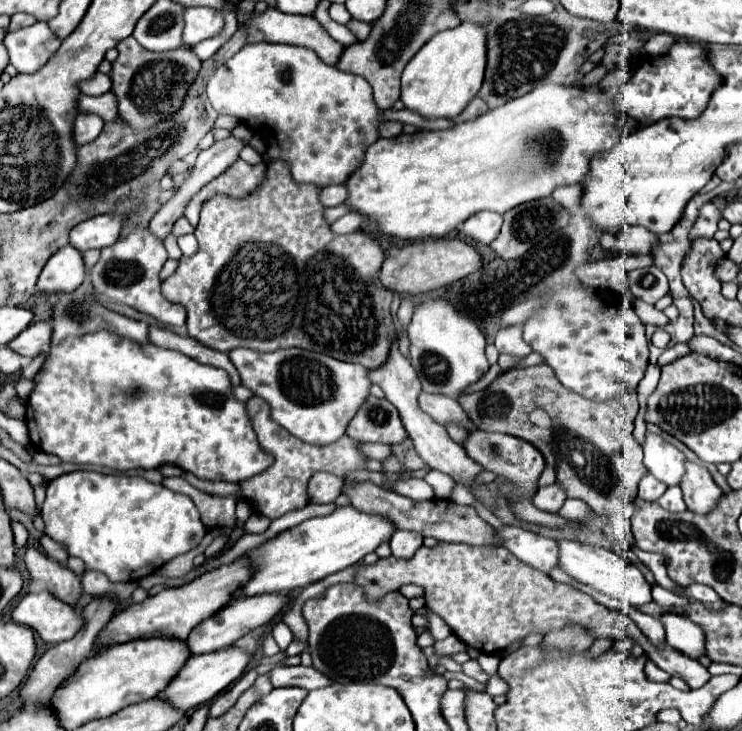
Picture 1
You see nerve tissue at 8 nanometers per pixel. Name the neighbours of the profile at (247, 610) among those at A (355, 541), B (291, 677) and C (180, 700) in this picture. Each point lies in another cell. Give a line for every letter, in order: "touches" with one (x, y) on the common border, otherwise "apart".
A: touches (262, 594)
B: apart
C: touches (213, 650)

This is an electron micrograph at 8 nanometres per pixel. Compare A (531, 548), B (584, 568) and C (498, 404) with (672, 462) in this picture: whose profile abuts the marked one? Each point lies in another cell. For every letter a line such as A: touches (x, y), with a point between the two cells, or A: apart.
A: apart
B: apart
C: touches (644, 462)

